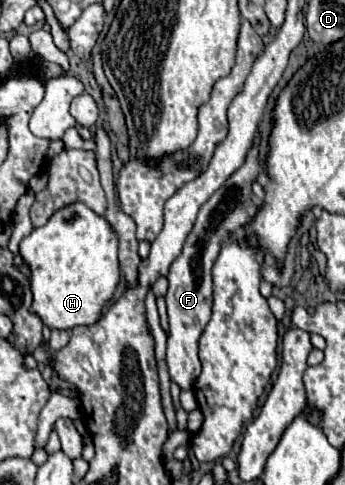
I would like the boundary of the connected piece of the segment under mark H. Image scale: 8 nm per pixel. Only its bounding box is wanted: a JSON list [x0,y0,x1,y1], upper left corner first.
[20,202,120,330]

